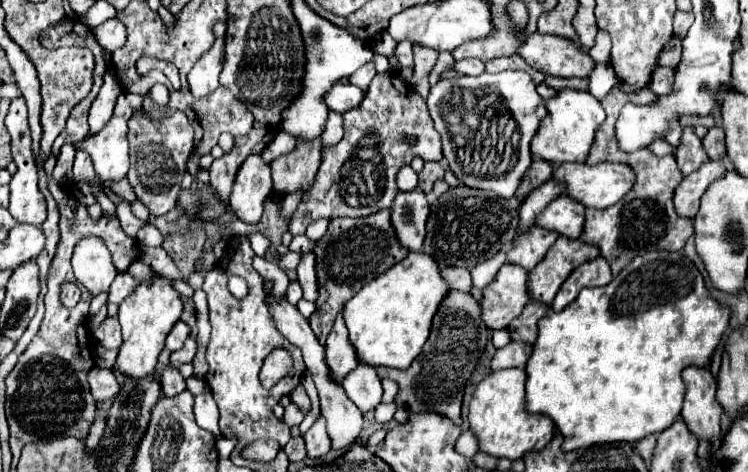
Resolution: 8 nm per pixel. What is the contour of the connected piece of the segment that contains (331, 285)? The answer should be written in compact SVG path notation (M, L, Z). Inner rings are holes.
M390 209L372 213L368 217L360 217L360 219L342 217L342 219L330 221L328 233L318 241L318 247L316 247L320 309L316 303L314 315L308 319L312 331L316 333L316 337L322 345L332 329L336 315L344 309L346 301L350 301L362 285L370 283L380 273L388 271L392 265L402 261L406 255L408 255L408 249L400 245L396 233L394 233L394 227L390 223Z

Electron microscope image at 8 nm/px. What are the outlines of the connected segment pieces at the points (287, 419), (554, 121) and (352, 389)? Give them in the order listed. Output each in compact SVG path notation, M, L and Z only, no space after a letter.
M290 403L288 407L286 407L286 411L284 411L284 415L282 415L282 423L284 425L288 425L288 427L296 427L296 425L300 425L302 423L302 419L304 419L304 415L300 413L300 409L294 405L294 403Z
M560 89L554 97L546 101L546 117L540 121L538 135L532 139L532 153L554 163L562 165L566 161L584 161L588 149L594 139L594 131L604 121L606 113L598 99L594 99L588 91L576 89Z
M358 363L352 373L342 379L342 387L348 397L356 403L356 407L366 413L374 411L382 397L382 385L376 369L368 363Z

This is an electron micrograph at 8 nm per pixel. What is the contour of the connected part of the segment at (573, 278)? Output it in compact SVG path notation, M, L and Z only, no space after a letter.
M604 257L586 261L584 265L576 267L572 271L572 275L562 283L560 291L556 293L556 297L552 301L552 311L562 311L568 303L572 303L578 297L580 289L600 287L600 285L606 285L608 281L612 281L612 271Z

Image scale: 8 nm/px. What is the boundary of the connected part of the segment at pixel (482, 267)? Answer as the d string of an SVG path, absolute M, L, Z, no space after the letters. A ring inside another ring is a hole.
M506 251L496 253L494 257L490 257L488 261L476 265L470 273L472 273L472 285L476 289L484 289L488 283L492 283L492 279L496 277L496 273L500 271L500 267L506 263Z

